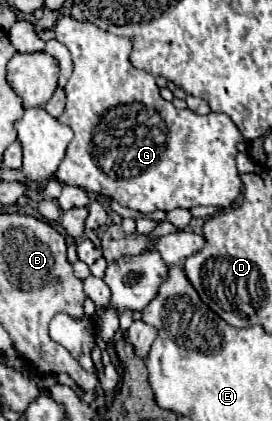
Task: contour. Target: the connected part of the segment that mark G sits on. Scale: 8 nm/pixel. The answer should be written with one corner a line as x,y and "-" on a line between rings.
60,16
54,32
56,40
70,50
74,62
74,72
64,86
66,108
58,118
74,130
66,156
56,170
60,182
110,196
120,206
142,214
192,206
216,206
222,210
232,206
242,192
242,180
236,170
236,144
242,142
244,136
226,114
210,112
200,116
192,110
178,110
172,102
166,102
158,92
154,76
128,62
128,54
132,50
132,42
128,42
128,38
108,34
90,22
78,22
72,16

